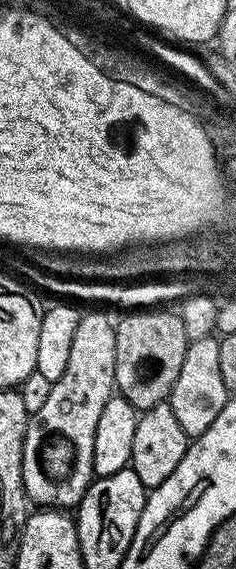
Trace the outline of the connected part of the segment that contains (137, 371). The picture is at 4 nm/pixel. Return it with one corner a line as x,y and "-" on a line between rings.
135,309
124,315
127,316
115,323
115,386
121,398
142,413
170,396
177,373
181,373
181,361
185,361
189,333
182,317
171,309

